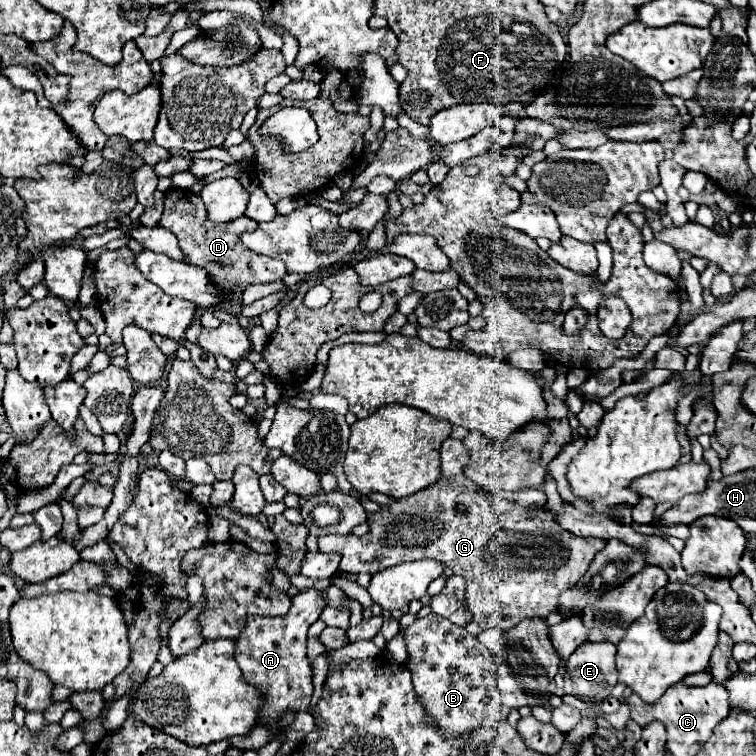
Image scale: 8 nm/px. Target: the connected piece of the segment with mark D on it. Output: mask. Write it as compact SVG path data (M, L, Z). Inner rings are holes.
M167 190L165 192L165 212L163 212L159 226L167 228L169 232L177 236L179 248L185 254L185 262L195 264L207 272L211 284L219 290L223 302L233 300L235 296L239 296L245 288L253 284L273 282L287 274L283 262L255 254L247 250L243 242L239 242L241 232L255 230L257 226L255 220L241 216L231 222L213 222L209 220L207 208L201 202L201 198L197 194L191 194L189 190Z

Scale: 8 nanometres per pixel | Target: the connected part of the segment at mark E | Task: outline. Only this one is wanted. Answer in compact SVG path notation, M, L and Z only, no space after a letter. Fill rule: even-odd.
M585 642L567 660L565 690L583 698L601 702L617 684L615 646L611 642Z

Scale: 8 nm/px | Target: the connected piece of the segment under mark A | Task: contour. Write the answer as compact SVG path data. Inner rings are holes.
M317 588L301 590L291 604L291 610L283 618L255 616L247 618L247 630L235 640L235 660L243 672L243 678L257 686L265 696L265 706L261 708L261 726L277 728L277 720L285 710L307 710L313 694L311 666L305 654L307 628L319 618L327 602L323 592Z

